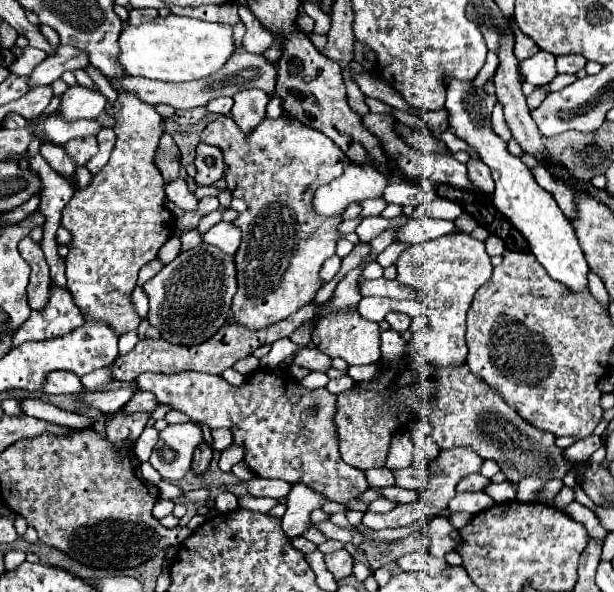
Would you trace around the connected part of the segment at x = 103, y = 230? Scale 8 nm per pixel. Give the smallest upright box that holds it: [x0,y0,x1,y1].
[61,92,175,334]

